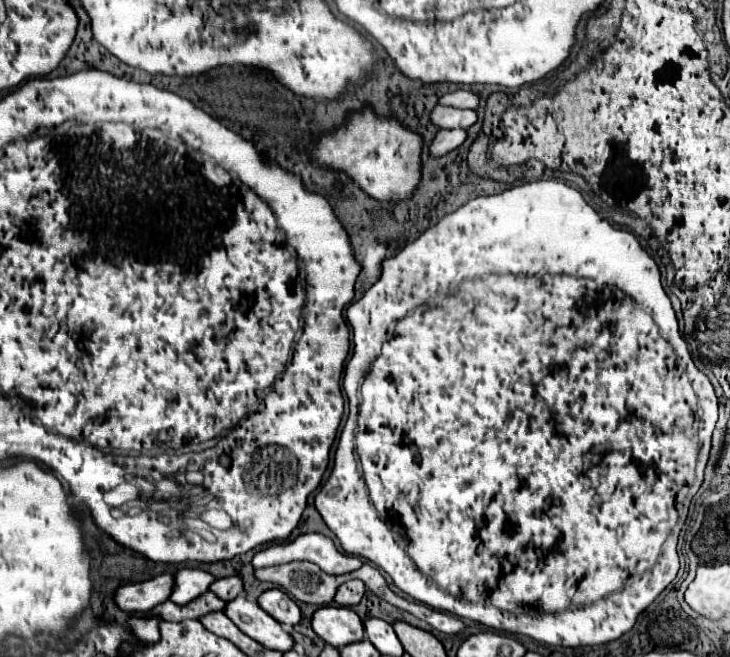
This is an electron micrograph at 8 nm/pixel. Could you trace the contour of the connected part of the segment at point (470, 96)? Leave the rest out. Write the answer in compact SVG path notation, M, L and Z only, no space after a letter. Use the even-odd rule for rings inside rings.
M457 90L457 92L445 94L443 98L439 98L439 102L447 104L447 106L455 106L455 108L477 108L479 94L471 92L471 90Z

